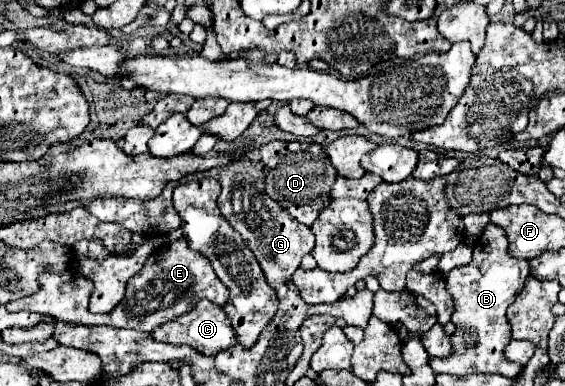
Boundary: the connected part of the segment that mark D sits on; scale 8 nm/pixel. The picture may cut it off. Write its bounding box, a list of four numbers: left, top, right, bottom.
[260,140,336,226]

